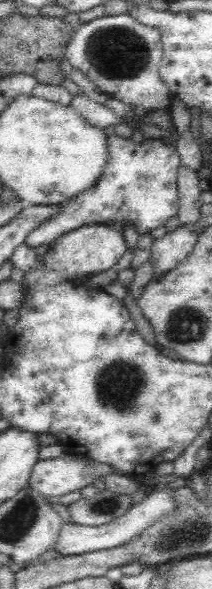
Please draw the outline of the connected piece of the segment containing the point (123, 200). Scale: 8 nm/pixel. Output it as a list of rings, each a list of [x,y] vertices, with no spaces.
[[[113,134],[107,137],[107,148],[109,148],[109,161],[103,175],[99,177],[99,181],[95,181],[87,191],[79,193],[77,197],[69,199],[60,205],[63,206],[63,211],[45,221],[36,227],[25,238],[27,247],[41,247],[41,245],[51,245],[57,237],[65,235],[65,233],[73,231],[83,225],[105,224],[107,221],[127,222],[133,224],[139,235],[142,233],[151,232],[157,229],[159,225],[165,225],[168,219],[178,215],[179,198],[176,184],[177,166],[179,165],[179,154],[176,148],[165,145],[161,139],[148,138],[142,144],[135,144],[131,138],[124,138]]]

